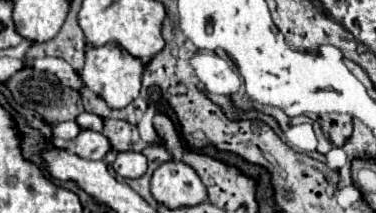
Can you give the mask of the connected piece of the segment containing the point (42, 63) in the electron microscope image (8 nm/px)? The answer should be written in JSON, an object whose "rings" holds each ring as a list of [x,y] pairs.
{"rings":[[[55,57],[31,59],[27,65],[33,67],[33,69],[37,69],[37,71],[51,71],[51,73],[55,73],[61,79],[63,85],[67,85],[67,87],[71,87],[75,91],[79,91],[83,87],[79,73],[67,61],[63,61],[63,59],[55,59]]]}

